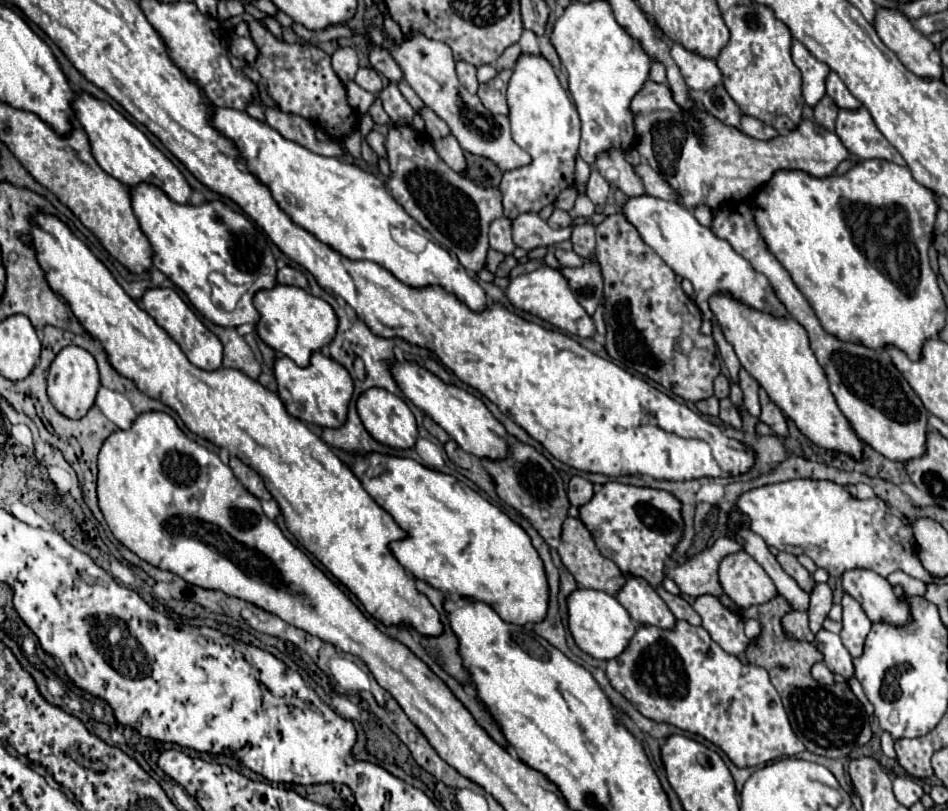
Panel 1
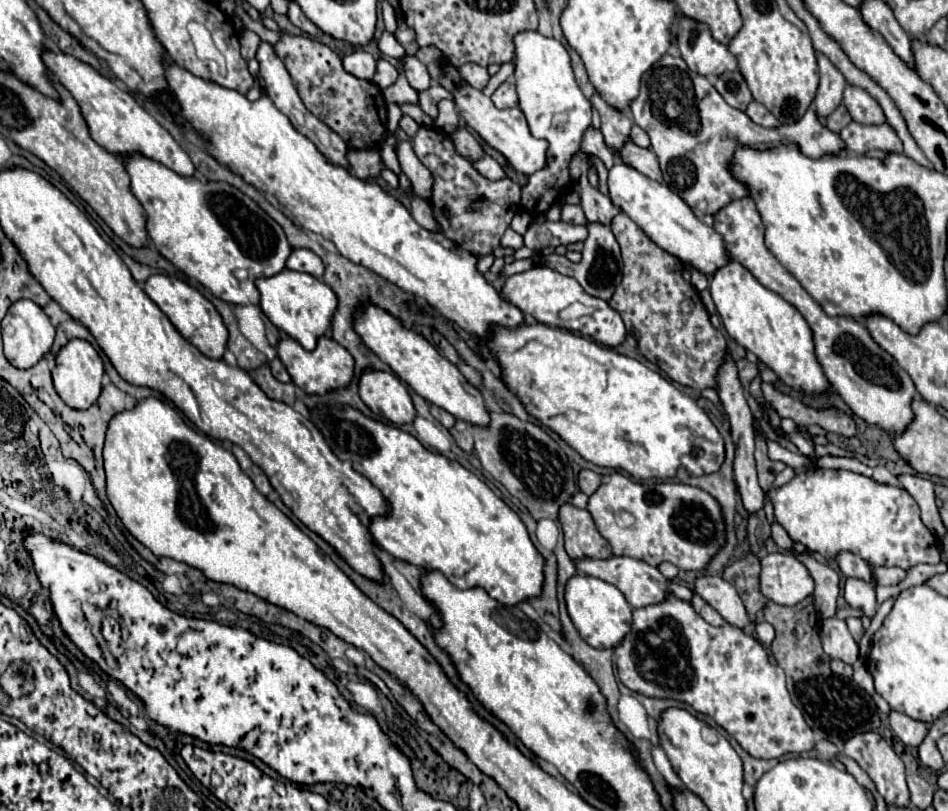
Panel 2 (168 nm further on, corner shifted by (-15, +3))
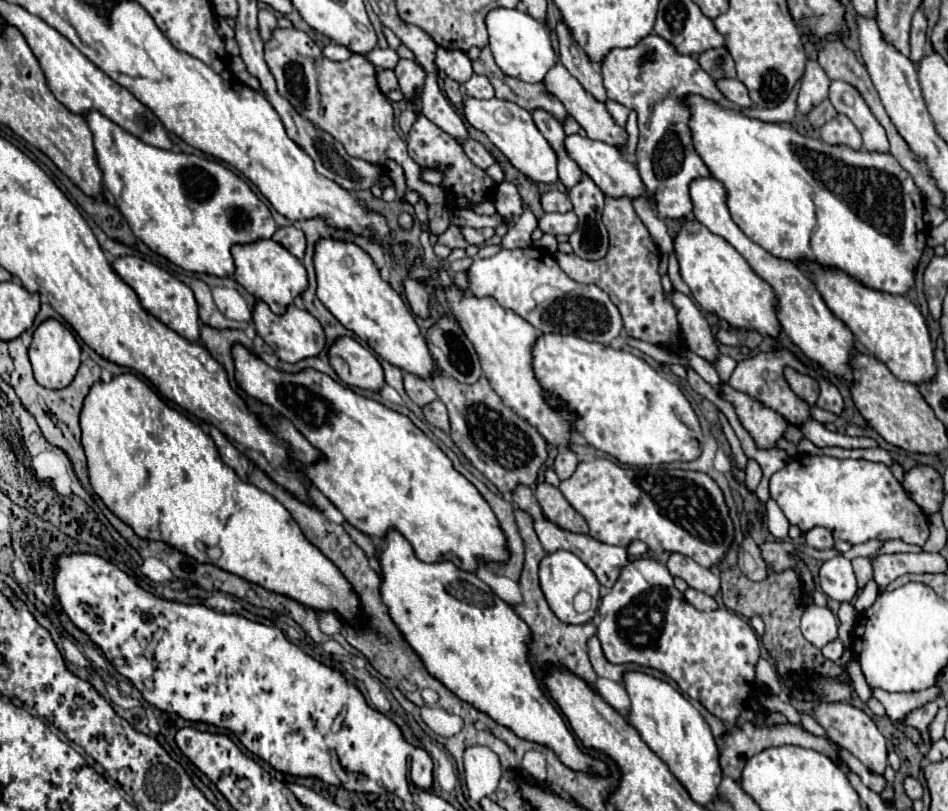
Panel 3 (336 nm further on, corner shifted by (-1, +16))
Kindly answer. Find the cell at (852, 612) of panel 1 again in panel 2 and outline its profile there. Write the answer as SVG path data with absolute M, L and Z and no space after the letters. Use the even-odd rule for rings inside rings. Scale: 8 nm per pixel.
M856 577L846 579L844 583L844 599L850 607L862 609L866 617L876 615L876 595L874 595L874 585Z

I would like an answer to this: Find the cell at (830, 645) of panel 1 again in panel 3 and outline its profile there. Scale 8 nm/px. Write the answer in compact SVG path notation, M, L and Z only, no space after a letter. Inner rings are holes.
M812 604L804 610L802 634L816 648L822 648L838 638L838 620L828 608L820 608Z

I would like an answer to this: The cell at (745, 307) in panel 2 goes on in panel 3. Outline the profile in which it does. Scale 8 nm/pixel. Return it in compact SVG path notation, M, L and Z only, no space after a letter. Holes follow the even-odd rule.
M688 220L674 240L674 250L682 278L690 286L692 296L702 310L716 314L732 328L756 330L770 338L780 336L782 326L778 320L778 300L772 286L764 282L724 238L712 234L698 220Z

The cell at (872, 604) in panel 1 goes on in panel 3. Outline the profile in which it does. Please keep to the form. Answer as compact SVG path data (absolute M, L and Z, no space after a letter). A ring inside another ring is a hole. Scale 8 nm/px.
M812 528L810 532L804 534L804 540L808 546L816 550L832 550L834 548L834 536L826 528Z

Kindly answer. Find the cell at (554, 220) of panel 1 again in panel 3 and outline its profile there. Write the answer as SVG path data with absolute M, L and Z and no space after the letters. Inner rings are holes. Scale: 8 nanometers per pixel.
M550 190L550 192L542 194L542 210L544 212L570 212L572 202L570 202L568 194L558 192L558 190Z

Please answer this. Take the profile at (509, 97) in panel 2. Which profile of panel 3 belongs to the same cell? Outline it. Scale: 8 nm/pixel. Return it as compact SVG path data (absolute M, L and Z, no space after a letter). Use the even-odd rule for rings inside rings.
M474 74L468 82L464 82L460 86L462 94L472 96L472 98L494 98L494 88L490 84L490 80L486 76L478 76Z

